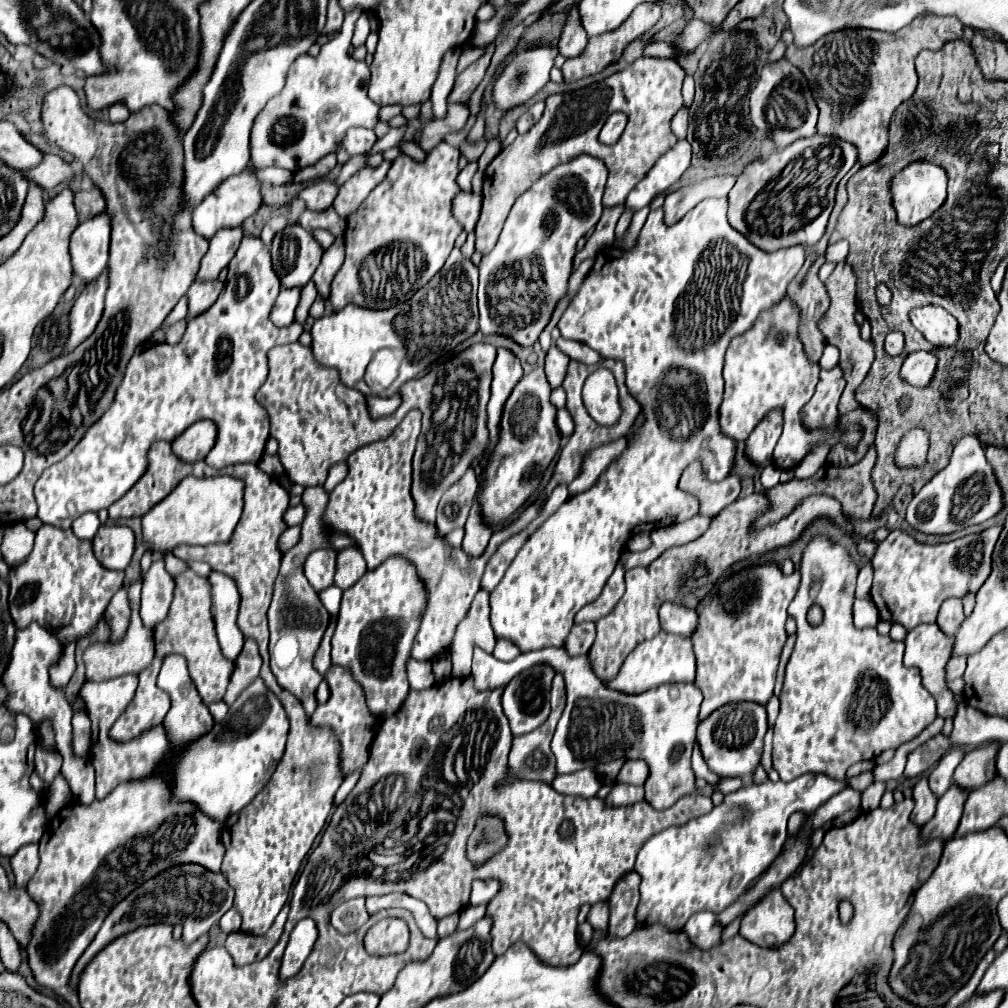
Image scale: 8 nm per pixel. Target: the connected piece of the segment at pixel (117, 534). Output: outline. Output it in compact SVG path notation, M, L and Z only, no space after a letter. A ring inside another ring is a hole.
M100 526L94 536L94 554L108 570L126 570L134 554L134 532L126 526Z

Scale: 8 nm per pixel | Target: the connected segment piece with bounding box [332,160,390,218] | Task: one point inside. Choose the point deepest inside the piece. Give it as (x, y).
(352, 194)

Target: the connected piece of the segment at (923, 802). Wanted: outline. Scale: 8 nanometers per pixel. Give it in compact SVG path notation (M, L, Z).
M922 776L914 788L912 788L912 800L914 800L914 810L912 810L912 820L916 824L926 824L932 816L934 816L934 808L936 808L936 794L928 788L928 778Z

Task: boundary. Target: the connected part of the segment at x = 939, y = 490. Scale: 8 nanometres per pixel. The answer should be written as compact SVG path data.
M964 436L954 446L950 462L912 498L906 508L906 522L924 534L952 534L994 518L1004 506L1004 496L984 456L982 442L976 436Z

